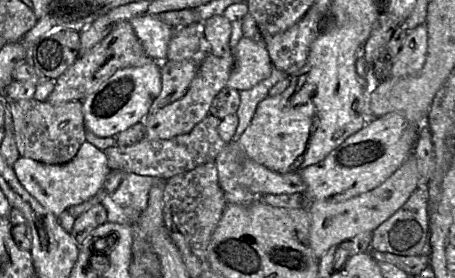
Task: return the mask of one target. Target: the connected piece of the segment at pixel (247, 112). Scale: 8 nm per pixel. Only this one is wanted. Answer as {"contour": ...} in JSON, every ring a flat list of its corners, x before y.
{"contour":[[272,64,272,72,269,77,260,81,251,89,239,91,240,104,235,113,238,118,238,125,233,140,238,140,245,131,253,118,258,103,268,96,271,87,286,76,286,73,276,69]]}

